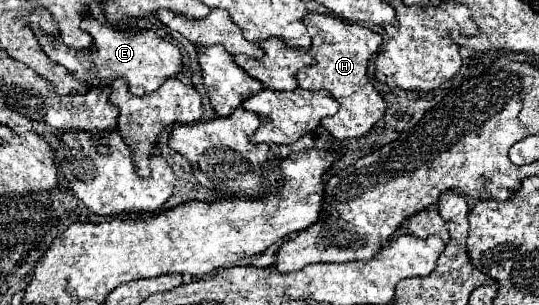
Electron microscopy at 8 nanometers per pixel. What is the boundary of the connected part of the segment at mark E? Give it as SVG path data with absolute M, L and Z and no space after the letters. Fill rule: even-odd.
M83 18L83 30L93 38L91 48L87 50L75 50L65 46L63 42L53 40L45 30L41 30L37 24L29 24L39 38L39 44L47 52L47 56L53 62L59 62L65 66L75 78L79 78L83 84L89 86L105 86L113 82L113 78L123 76L129 82L129 92L135 96L143 96L149 92L155 92L159 84L165 82L169 76L177 76L181 70L181 52L171 42L159 38L153 30L141 30L141 32L129 32L119 30L109 24L101 24L95 18Z

